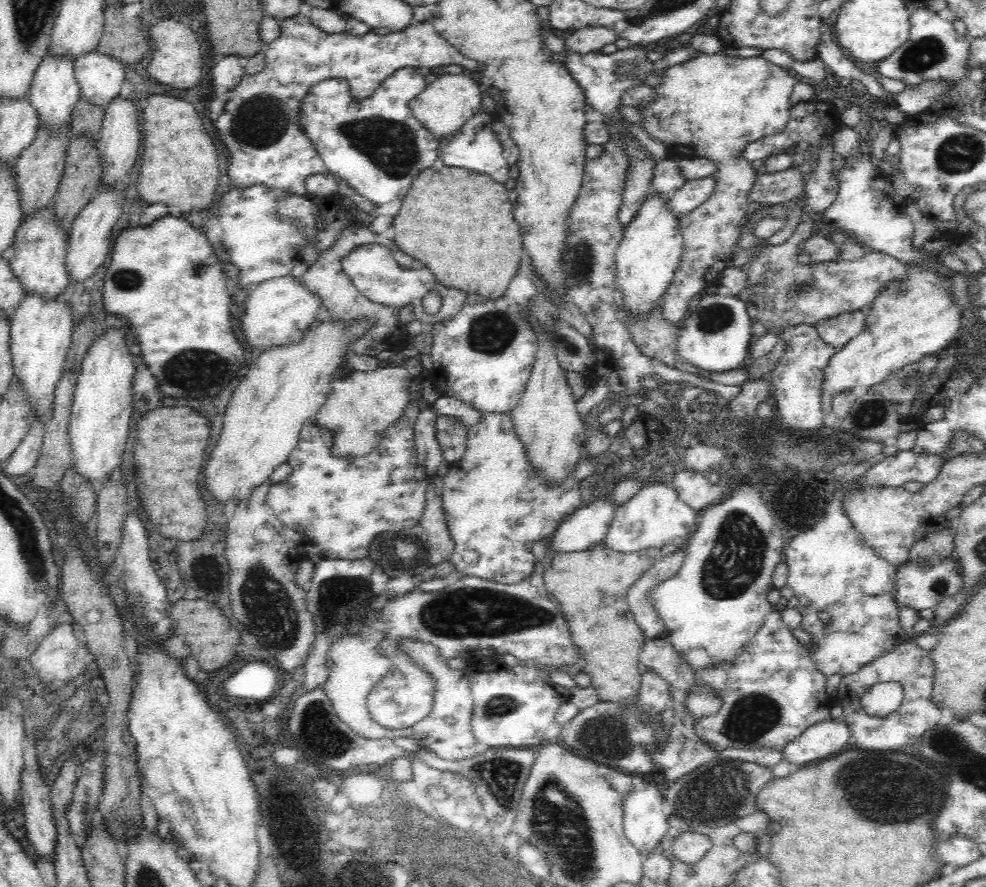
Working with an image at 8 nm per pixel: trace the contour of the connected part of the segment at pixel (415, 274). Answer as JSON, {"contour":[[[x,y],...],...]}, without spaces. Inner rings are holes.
{"contour":[[[377,244],[364,245],[347,254],[339,266],[352,279],[354,286],[360,295],[366,297],[375,305],[382,305],[399,311],[404,306],[412,306],[414,319],[419,321],[422,330],[428,332],[431,326],[436,323],[445,323],[453,319],[459,310],[462,310],[466,297],[469,295],[463,290],[448,288],[440,284],[434,275],[424,266],[417,264],[414,269],[406,270],[402,268],[392,256],[392,251]],[[430,290],[435,290],[442,297],[442,308],[436,316],[426,315],[422,307],[422,299]]]}

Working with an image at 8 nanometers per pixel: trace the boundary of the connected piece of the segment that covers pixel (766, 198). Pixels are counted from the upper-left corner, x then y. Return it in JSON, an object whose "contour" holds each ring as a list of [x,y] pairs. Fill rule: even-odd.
{"contour":[[[790,167],[774,174],[762,171],[755,179],[747,198],[749,202],[759,202],[762,205],[786,203],[803,196],[805,182],[798,167]]]}

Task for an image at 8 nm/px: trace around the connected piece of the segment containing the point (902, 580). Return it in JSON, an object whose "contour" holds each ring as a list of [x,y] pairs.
{"contour":[[[950,555],[948,559],[936,561],[933,565],[925,567],[918,567],[912,561],[900,565],[897,567],[895,582],[897,582],[895,597],[899,606],[909,606],[921,611],[928,608],[934,609],[945,598],[954,596],[962,586],[962,573],[960,573],[958,561]]]}

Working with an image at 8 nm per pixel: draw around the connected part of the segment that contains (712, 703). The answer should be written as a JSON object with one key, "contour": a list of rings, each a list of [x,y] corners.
{"contour":[[[695,680],[686,690],[686,700],[684,700],[684,711],[690,715],[692,722],[714,716],[722,706],[722,697],[717,690],[698,684]]]}

